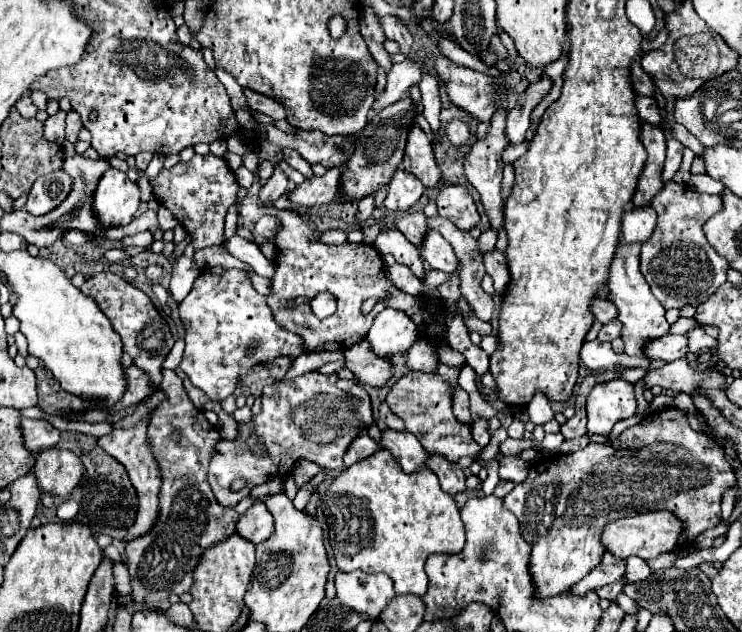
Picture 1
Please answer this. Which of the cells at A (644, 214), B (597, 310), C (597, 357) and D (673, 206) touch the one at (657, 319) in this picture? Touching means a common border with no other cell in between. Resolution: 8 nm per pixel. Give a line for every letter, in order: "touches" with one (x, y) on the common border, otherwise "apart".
A: touches (631, 242)
B: touches (615, 306)
C: touches (633, 355)
D: touches (647, 281)

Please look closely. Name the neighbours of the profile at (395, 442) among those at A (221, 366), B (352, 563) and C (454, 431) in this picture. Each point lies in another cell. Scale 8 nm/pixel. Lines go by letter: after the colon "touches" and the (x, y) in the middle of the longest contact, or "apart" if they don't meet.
A: apart
B: touches (399, 463)
C: touches (417, 440)

